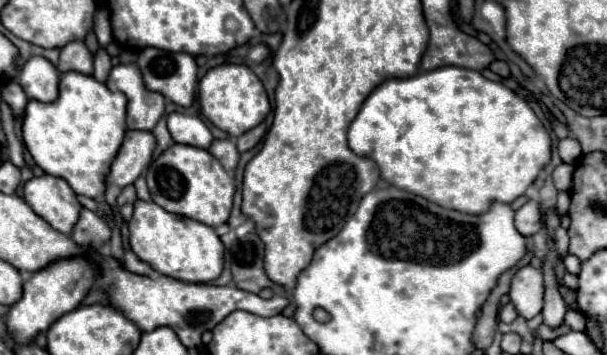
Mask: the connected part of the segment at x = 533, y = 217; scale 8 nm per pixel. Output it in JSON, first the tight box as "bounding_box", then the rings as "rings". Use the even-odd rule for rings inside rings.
{"bounding_box":[515,200,543,236],"rings":[[[529,200],[527,204],[523,204],[517,212],[515,212],[515,226],[523,236],[533,236],[541,230],[543,220],[541,220],[541,206],[533,200]]]}

